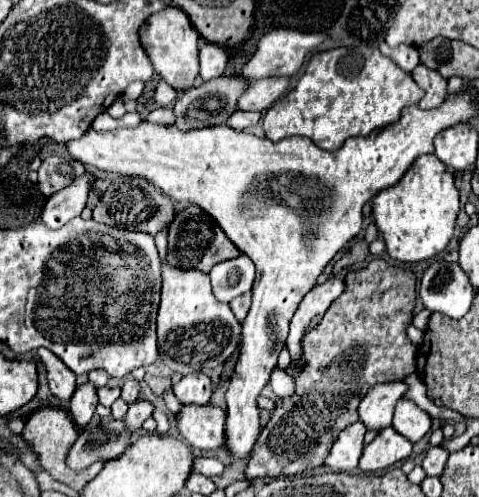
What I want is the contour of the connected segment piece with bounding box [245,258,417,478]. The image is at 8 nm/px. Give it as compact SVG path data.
M375 258L367 268L349 272L345 276L343 294L329 306L319 326L303 336L303 354L299 358L299 372L293 376L295 394L289 398L277 398L269 422L261 430L255 452L249 458L245 474L249 478L295 478L303 472L325 466L325 456L337 438L337 434L359 420L359 398L377 382L403 380L417 372L417 348L407 338L407 326L413 320L415 308L415 274Z

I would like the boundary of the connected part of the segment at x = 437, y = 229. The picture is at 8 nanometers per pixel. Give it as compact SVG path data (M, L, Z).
M433 154L417 158L417 162L405 172L405 176L401 178L401 182L397 182L397 186L391 186L389 190L383 190L381 194L377 194L377 198L373 198L375 224L383 236L387 254L397 262L421 262L443 252L453 236L457 212L459 212L459 190L455 188L453 172Z

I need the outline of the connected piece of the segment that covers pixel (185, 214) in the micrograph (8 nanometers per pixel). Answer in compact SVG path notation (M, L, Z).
M187 206L185 210L177 212L177 218L173 220L171 232L169 232L169 254L167 262L179 268L197 268L201 272L211 272L211 268L219 262L225 262L233 256L239 256L241 252L237 246L221 232L217 222L205 214L199 206Z

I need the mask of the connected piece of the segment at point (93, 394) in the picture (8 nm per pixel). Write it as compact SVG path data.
M91 382L77 386L73 398L69 400L69 412L79 428L85 428L91 422L95 406L97 406L97 388Z

